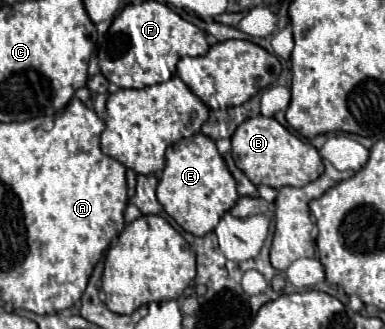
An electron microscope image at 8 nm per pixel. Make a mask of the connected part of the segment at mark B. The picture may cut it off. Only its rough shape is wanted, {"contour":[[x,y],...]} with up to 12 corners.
{"contour":[[273,117],[245,119],[231,137],[253,185],[305,187],[319,151]]}

